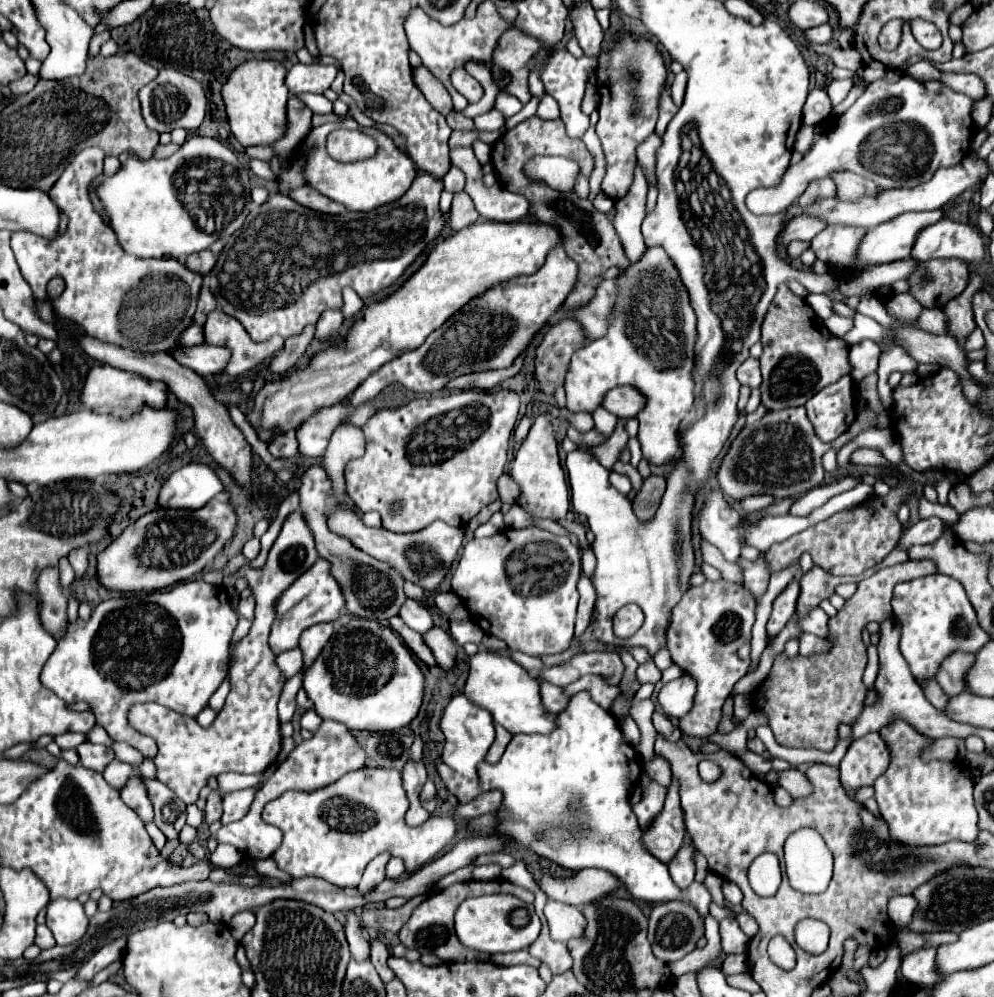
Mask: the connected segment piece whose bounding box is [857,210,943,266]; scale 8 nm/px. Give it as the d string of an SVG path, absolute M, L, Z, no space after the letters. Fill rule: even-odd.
M941 210L935 212L909 212L885 222L881 226L871 228L859 248L857 248L857 264L859 266L877 266L883 262L895 262L909 258L915 236L921 228L935 224L943 218Z

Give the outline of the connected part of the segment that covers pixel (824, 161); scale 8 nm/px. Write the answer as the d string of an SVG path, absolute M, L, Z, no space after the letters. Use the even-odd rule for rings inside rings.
M907 74L895 84L871 82L863 96L825 130L827 134L819 136L803 160L785 170L779 186L757 188L747 194L747 208L753 214L779 214L805 192L811 180L825 178L835 170L857 172L883 190L919 186L931 180L937 168L955 166L967 156L971 108L969 96L957 94L941 82L915 80Z

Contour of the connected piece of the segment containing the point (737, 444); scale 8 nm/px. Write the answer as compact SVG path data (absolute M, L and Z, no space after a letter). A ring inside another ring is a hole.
M803 406L783 408L779 412L769 410L757 424L751 426L745 424L739 436L731 442L717 470L717 482L721 486L721 492L731 500L743 500L747 496L759 496L759 494L769 494L777 500L787 496L799 496L823 484L825 472L821 468L821 456L831 448L839 450L863 428L869 426L875 426L875 414L869 408L865 408L859 420L853 422L843 436L839 436L831 444L825 444L815 436Z

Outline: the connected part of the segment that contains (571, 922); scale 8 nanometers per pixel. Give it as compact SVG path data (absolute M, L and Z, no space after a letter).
M555 900L547 902L545 918L549 922L551 938L563 944L567 944L571 938L579 938L587 928L587 920L583 918L583 912L579 908Z

